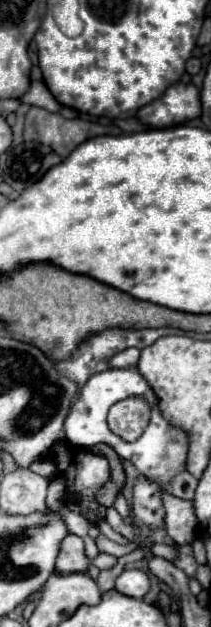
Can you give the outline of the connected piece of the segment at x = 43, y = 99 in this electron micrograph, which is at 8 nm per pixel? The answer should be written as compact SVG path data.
M32 81L30 87L28 87L28 91L20 97L20 103L38 105L38 107L44 107L44 109L54 111L54 113L60 109L60 103L52 97L52 93L44 85L44 81Z

